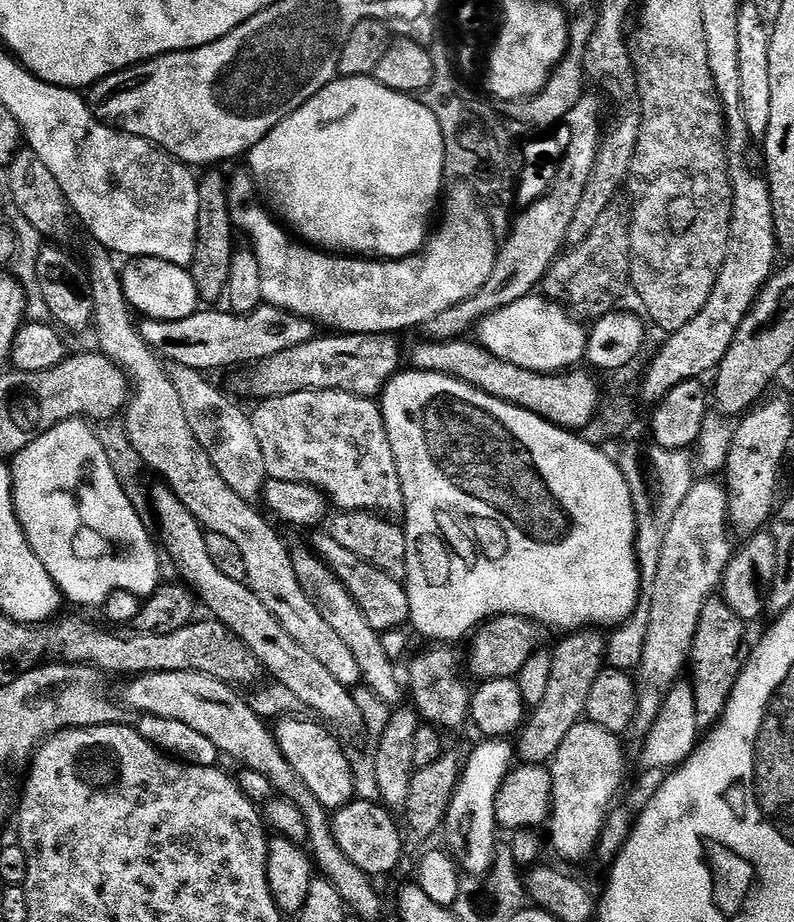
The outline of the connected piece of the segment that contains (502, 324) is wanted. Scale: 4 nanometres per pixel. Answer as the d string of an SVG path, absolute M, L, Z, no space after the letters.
M533 294L521 300L515 300L514 303L507 304L505 308L500 308L496 312L489 312L476 325L474 336L481 347L499 359L508 360L512 364L540 373L563 373L565 370L579 365L581 363L579 362L580 359L582 361L585 359L589 344L589 333L585 326L583 328L567 310L569 311L563 303L557 302L555 299Z

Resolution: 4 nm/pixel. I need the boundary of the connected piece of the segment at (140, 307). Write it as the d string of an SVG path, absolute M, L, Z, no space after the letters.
M142 256L131 261L128 268L124 268L121 273L121 280L124 284L124 296L129 305L137 312L142 312L150 317L151 321L170 322L181 318L188 318L191 314L199 311L202 302L202 295L199 291L199 285L196 283L195 275L185 266L172 263L166 259L160 259L157 256Z

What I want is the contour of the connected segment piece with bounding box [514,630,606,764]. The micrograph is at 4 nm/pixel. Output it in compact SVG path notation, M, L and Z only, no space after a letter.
M581 631L579 634L569 635L567 638L561 639L564 640L556 648L556 653L553 654L552 660L550 656L550 663L546 668L546 679L544 681L545 693L543 695L542 702L539 702L536 707L531 709L530 715L527 717L526 723L523 725L522 731L519 733L520 736L520 745L517 743L514 748L515 755L519 757L521 761L525 764L541 764L551 761L552 757L556 755L556 751L562 746L562 742L566 742L566 734L570 734L570 730L574 730L574 726L578 723L581 723L582 717L585 715L585 708L587 706L587 699L590 697L590 690L592 685L594 685L594 680L596 675L602 669L602 658L601 656L605 653L606 640L602 636L594 636L594 633L589 631Z

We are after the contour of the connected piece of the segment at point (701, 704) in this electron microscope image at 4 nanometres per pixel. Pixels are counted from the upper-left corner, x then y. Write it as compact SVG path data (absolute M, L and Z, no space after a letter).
M723 602L717 604L718 606L708 604L703 610L690 653L690 670L692 668L697 680L693 685L696 710L706 718L718 718L727 704L732 685L735 684L742 667L740 652L748 628L747 623L728 605Z

